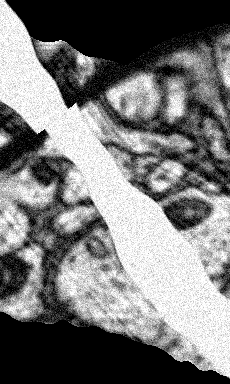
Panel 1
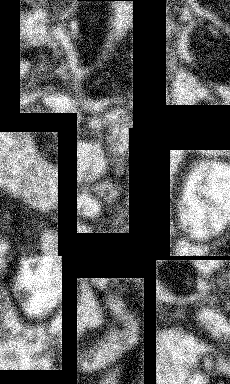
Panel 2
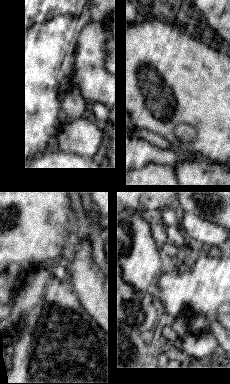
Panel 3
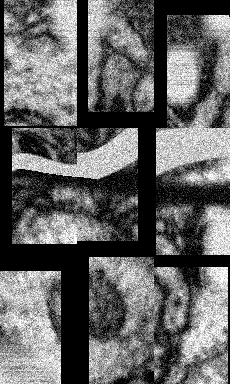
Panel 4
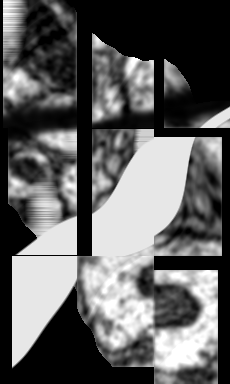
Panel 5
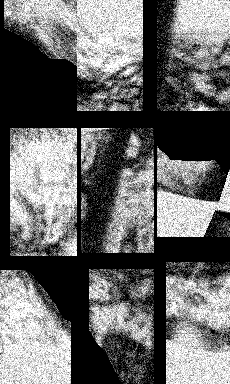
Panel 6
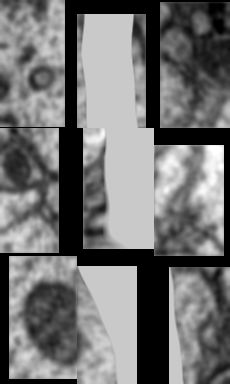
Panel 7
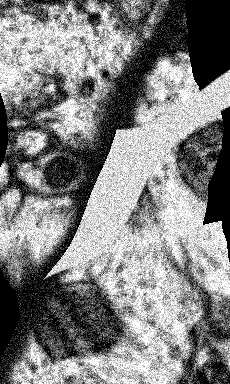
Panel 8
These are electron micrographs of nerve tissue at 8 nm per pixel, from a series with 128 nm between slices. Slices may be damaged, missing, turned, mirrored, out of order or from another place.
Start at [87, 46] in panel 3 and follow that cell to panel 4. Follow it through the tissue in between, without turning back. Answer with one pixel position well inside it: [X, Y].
[178, 290]

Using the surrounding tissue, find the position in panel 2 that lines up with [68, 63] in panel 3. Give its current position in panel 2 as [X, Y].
[2, 291]

